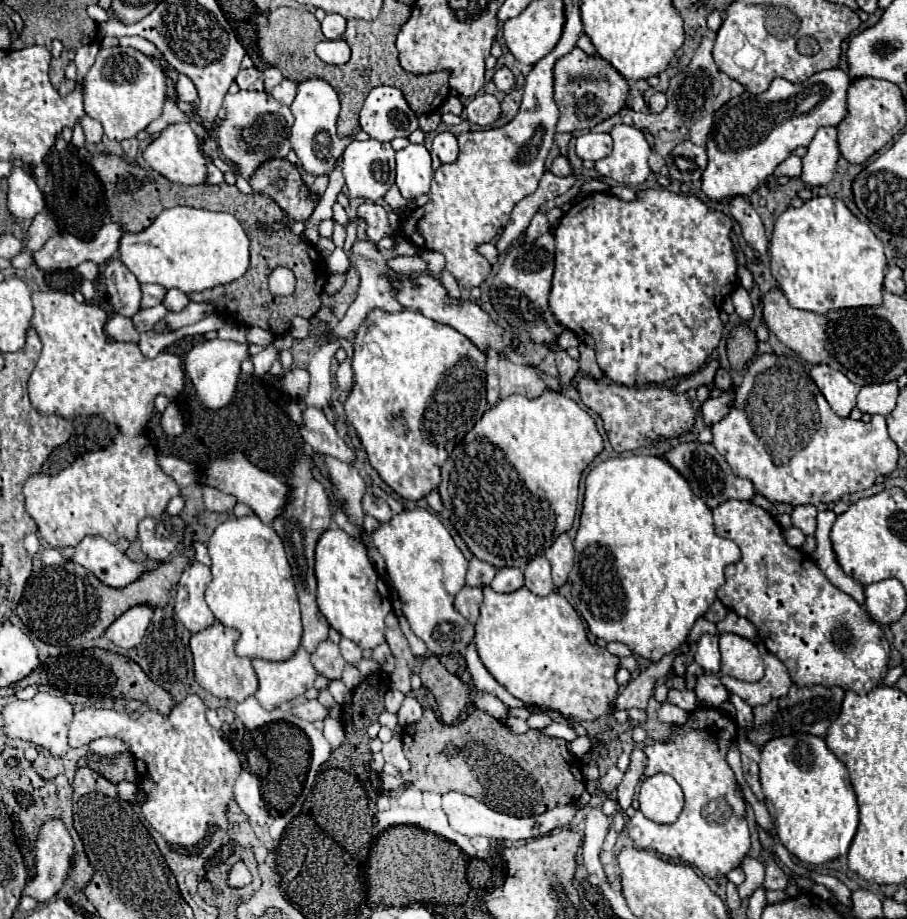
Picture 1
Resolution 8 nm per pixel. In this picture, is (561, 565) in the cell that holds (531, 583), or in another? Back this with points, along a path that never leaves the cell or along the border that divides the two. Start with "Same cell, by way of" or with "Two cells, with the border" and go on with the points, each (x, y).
Two cells, with the border (545, 556), (548, 558), (548, 561), (550, 561), (551, 574), (557, 588)

